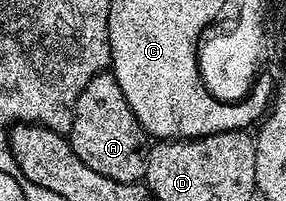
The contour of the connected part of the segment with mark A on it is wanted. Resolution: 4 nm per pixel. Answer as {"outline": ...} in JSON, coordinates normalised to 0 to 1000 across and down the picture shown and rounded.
{"outline":[[[385,348],[325,383],[325,403],[297,423],[283,483],[269,483],[241,687],[248,736],[311,841],[367,861],[367,881],[395,881],[395,900],[483,910],[514,866],[517,677],[465,542],[451,542],[451,502],[437,502],[437,463],[423,463],[423,423],[409,423]]]}

